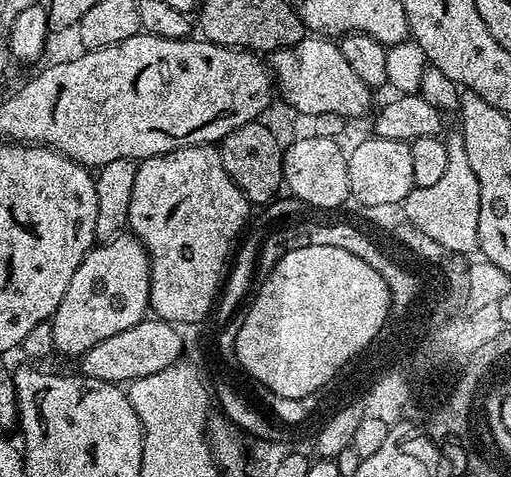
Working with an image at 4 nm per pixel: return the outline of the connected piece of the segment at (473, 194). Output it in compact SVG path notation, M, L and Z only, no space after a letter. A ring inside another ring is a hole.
M447 133L444 141L448 148L448 168L444 177L432 188L415 188L410 191L404 203L404 217L407 223L426 232L428 236L452 252L472 255L478 250L478 225L480 224L480 184L472 164L468 164L468 152L464 152L461 133Z

